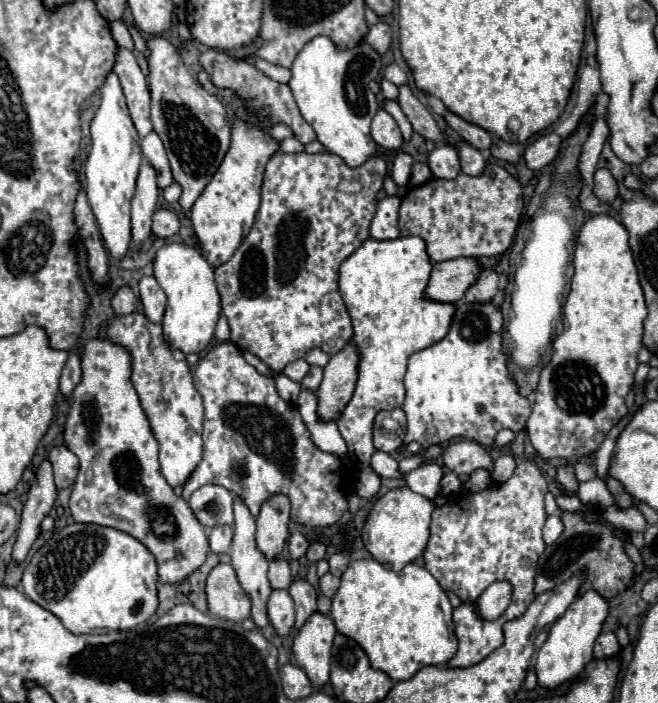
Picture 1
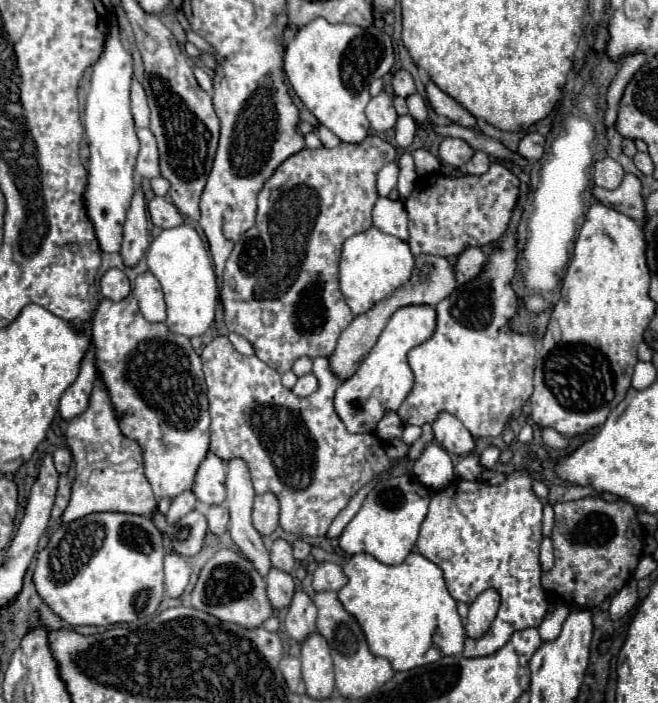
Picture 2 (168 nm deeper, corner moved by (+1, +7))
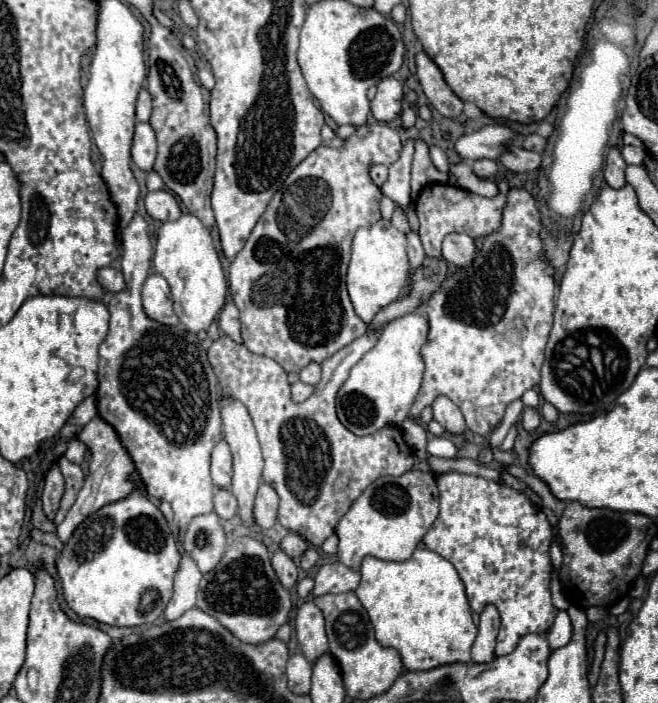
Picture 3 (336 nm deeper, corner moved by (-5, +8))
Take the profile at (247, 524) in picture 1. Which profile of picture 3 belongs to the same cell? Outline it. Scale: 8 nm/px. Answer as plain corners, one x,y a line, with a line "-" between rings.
221,400
221,418
223,418
223,436
225,442
231,448
233,454
233,484
231,484
231,492
239,502
239,516
241,522
245,526
253,526
255,518
253,518
253,502
255,502
255,494
257,488
261,484
261,470
263,470
263,458
261,458
261,448
257,442
257,434
251,422
251,416
247,412
247,408
243,408
243,404
239,404
237,400

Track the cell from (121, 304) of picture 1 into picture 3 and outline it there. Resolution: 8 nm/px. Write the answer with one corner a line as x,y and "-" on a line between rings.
103,268
103,270
99,270
97,280
99,280
99,284
101,284
105,290
109,290
109,292
113,292
113,294
117,294
117,292
121,292
121,290
125,288
123,272
121,272
121,270
115,270
115,268

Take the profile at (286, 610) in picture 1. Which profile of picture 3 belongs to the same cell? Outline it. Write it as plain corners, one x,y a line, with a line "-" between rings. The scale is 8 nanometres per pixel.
277,550
273,554
271,562
273,562
273,570
275,570
281,586
285,590
291,590
297,584
297,566
295,566
295,562
283,550

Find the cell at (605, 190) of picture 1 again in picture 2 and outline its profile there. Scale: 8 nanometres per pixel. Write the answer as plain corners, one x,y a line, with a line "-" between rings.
605,157
601,161
595,163
595,173
593,173
593,181
597,187
603,187
603,189
617,189
621,185
621,179
623,179
625,171
621,169
621,165
611,159
611,157

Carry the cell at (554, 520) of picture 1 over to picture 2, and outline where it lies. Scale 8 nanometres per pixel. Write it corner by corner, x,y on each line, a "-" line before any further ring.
545,539
545,541
541,543
539,563
541,563
541,569
543,569
543,571
549,571
549,569
553,567
553,545
551,545
551,539

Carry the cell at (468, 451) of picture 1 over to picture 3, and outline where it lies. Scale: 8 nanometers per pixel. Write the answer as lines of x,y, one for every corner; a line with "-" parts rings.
439,396
439,400
435,400
433,418
445,428
447,434
463,434
467,430
463,414
451,400
447,400
447,396

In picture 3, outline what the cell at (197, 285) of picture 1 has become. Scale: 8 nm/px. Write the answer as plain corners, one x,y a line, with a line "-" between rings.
183,214
179,220
165,222
161,226
153,256
153,268
169,282
173,310
179,316
185,330
193,334
207,330
225,304
227,280
219,262
219,254
213,246
211,234
199,218
195,218
193,214

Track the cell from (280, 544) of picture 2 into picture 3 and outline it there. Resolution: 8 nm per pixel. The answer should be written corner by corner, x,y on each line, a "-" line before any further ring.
287,534
283,540
281,540
281,550
293,560
297,556
301,556
305,550
309,548
309,544
299,536
299,534

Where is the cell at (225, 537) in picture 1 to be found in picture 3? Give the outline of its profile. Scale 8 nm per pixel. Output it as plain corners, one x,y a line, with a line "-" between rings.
221,488
215,492
215,514
221,518
221,520
229,520
237,514
237,504
235,504
235,496
231,496
231,490
227,488

